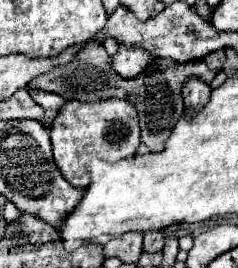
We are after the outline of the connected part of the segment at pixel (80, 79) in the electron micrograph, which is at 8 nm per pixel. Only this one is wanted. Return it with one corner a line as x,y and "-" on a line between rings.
89,41
85,45
85,49
81,49
81,53
77,53
77,57
73,57
73,61
69,61
69,65
57,65
57,69
51,69
49,73
45,73
45,77
37,77
37,81
33,81
33,85
29,85
29,89
57,93
65,101
77,99
83,103
85,101
103,101
103,99
111,99
111,97
127,99
137,109
139,125
141,125
141,141
151,151
157,153
159,149
163,149
165,139
171,135
173,127
183,117
181,89
191,75
201,77
201,81
205,81
205,83
211,83
215,77
215,71
209,69
203,61
177,63
173,59
153,59
143,69
143,73
139,77
123,79
113,71
111,59
105,53
103,45

